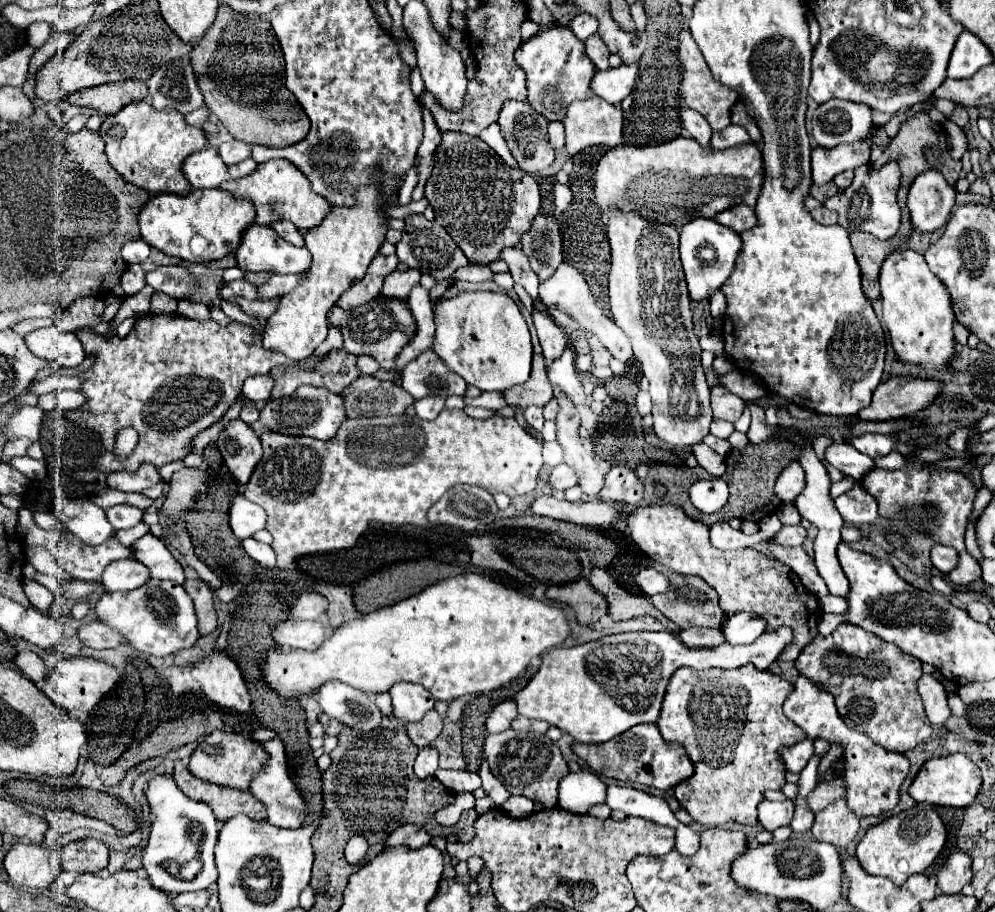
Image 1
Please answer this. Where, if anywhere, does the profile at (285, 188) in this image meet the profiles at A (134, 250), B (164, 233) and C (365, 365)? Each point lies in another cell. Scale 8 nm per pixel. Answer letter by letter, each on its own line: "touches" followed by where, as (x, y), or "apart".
A: apart
B: touches (244, 197)
C: apart

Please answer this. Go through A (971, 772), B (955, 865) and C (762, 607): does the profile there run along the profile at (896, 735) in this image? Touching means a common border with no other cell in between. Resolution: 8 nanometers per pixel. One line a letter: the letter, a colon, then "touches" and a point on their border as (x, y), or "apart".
A: apart
B: apart
C: touches (805, 647)

